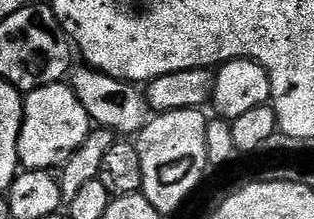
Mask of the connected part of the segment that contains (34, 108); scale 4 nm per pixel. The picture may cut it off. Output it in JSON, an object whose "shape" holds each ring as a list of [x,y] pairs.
{"shape":[[[61,82],[42,86],[38,90],[27,93],[24,96],[24,117],[22,118],[22,130],[18,134],[18,158],[25,169],[43,168],[45,170],[63,169],[73,154],[86,142],[88,133],[93,131],[94,125],[86,110],[82,110],[82,102],[74,94],[74,90],[67,83]]]}

